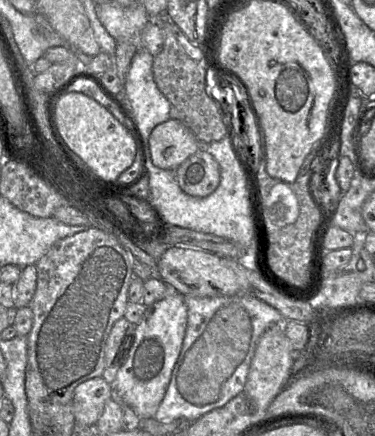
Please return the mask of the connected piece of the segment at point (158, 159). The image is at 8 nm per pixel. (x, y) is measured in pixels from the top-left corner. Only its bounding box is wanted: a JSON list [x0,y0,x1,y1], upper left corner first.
[148,119,198,170]

